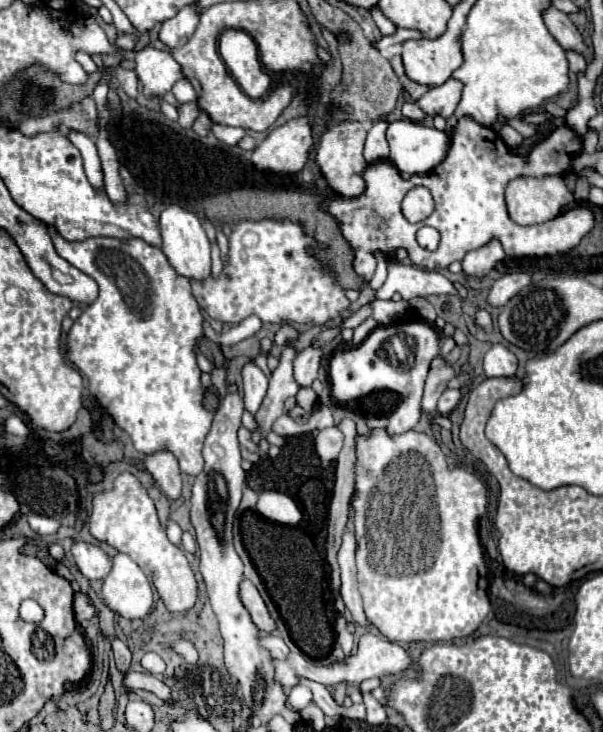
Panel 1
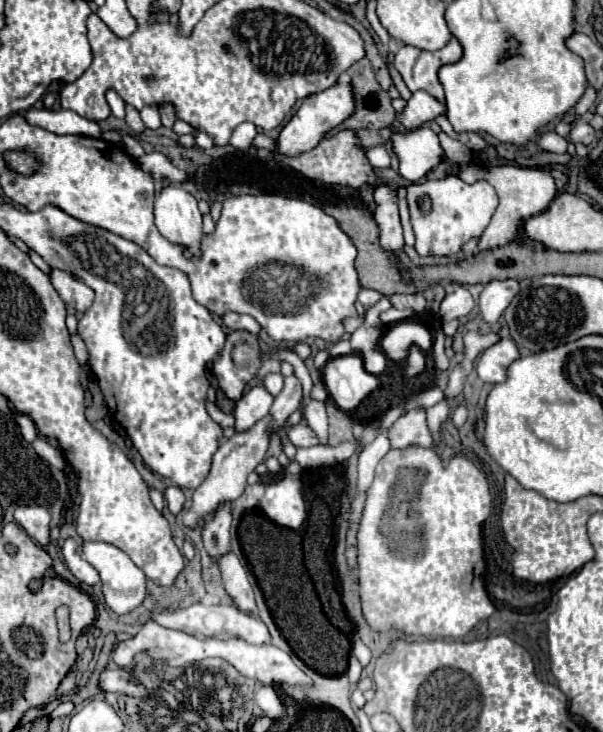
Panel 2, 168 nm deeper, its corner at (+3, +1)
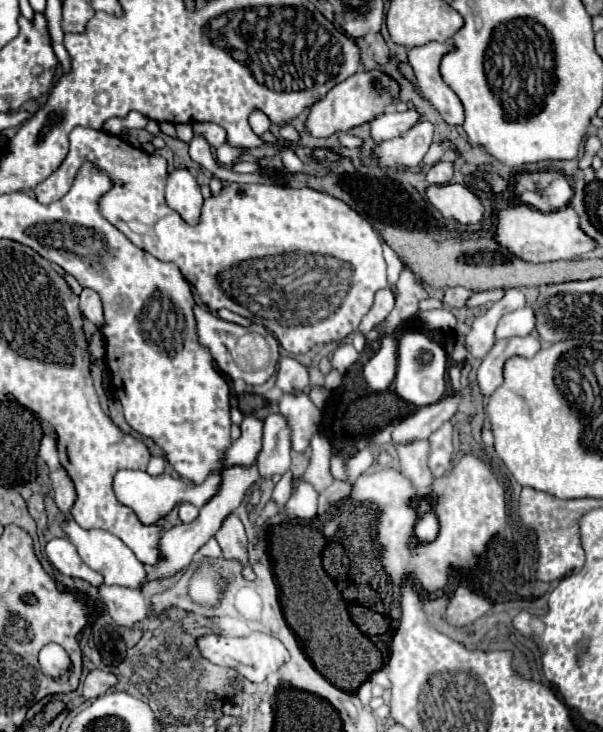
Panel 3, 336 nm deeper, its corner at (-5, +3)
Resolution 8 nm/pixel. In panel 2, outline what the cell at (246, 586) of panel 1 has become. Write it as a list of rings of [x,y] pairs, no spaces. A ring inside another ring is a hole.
[[[229,551],[217,559],[217,565],[219,565],[221,577],[223,577],[223,585],[225,585],[227,593],[235,599],[237,607],[247,611],[247,613],[257,613],[253,589],[251,589],[251,583],[247,579],[247,571],[239,563],[237,555],[233,551]]]

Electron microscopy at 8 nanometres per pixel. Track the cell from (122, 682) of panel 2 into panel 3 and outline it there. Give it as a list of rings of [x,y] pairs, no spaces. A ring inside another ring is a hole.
[[[95,669],[91,671],[85,681],[83,681],[83,689],[81,689],[81,695],[85,701],[91,701],[99,695],[103,695],[105,691],[109,691],[111,687],[115,687],[119,683],[119,677],[113,675],[113,673],[107,673],[107,671],[101,671],[101,669]]]

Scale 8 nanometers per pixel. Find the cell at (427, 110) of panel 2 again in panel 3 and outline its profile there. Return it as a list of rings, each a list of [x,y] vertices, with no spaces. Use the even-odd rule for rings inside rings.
[[[413,107],[407,109],[403,113],[399,111],[385,111],[383,115],[379,115],[377,119],[371,121],[371,135],[375,141],[387,141],[393,137],[399,137],[403,133],[407,133],[407,129],[411,129],[411,125],[415,125],[415,121],[419,121],[421,113]]]

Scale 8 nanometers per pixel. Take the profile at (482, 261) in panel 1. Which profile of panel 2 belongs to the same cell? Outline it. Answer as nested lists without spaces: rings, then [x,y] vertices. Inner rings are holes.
[[[467,163],[459,167],[459,177],[463,181],[467,179],[487,179],[497,195],[499,195],[499,207],[489,223],[489,227],[483,231],[481,241],[479,241],[479,249],[483,247],[499,247],[503,243],[509,243],[515,239],[521,219],[533,217],[543,213],[549,203],[555,199],[557,195],[557,187],[553,177],[549,175],[549,171],[545,169],[527,169],[527,167],[517,167],[517,165],[501,165],[501,167],[483,167],[477,163]]]

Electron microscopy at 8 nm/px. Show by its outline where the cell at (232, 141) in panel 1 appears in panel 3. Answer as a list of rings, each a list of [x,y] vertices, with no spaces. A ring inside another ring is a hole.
[[[253,111],[253,113],[249,115],[249,125],[251,125],[251,129],[253,129],[257,135],[263,135],[263,133],[271,127],[269,119],[267,119],[261,111]]]

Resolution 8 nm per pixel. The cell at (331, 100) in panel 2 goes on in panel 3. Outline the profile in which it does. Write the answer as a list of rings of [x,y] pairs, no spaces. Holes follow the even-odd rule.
[[[379,69],[371,73],[357,71],[349,79],[335,85],[323,99],[319,99],[309,109],[305,127],[313,137],[331,137],[333,133],[349,131],[351,127],[373,121],[377,115],[381,115],[385,107],[391,103],[391,97],[395,97],[397,93],[399,93],[399,85],[393,79],[389,79],[385,73],[381,73]]]

